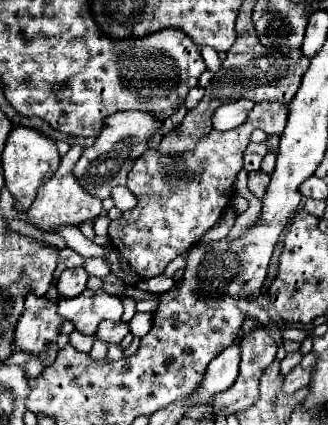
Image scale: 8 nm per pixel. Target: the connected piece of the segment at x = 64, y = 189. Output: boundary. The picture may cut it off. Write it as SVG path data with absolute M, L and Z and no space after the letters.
M70 148L68 154L62 158L56 174L44 186L40 186L40 192L28 210L30 224L34 224L42 232L56 232L64 224L74 226L74 224L80 224L86 220L94 220L102 212L102 200L90 196L76 182L76 178L72 178L72 166L76 164L76 158L80 158L80 148Z

